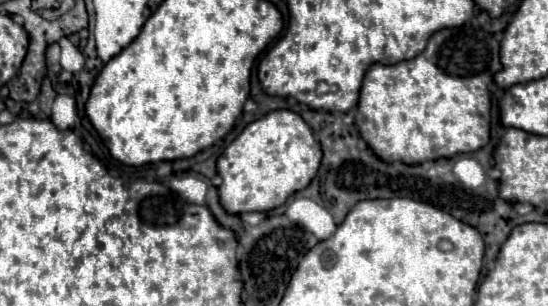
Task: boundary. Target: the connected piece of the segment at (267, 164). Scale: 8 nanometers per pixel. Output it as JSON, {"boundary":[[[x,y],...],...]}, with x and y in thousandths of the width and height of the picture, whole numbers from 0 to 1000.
{"boundary":[[[529,356],[493,363],[489,376],[456,402],[398,513],[398,572],[405,578],[405,598],[398,611],[401,670],[416,696],[431,703],[456,690],[493,690],[500,676],[511,676],[529,637],[566,605],[584,546],[584,526],[588,526],[588,480],[577,461],[569,422],[555,402],[555,389]]]}

